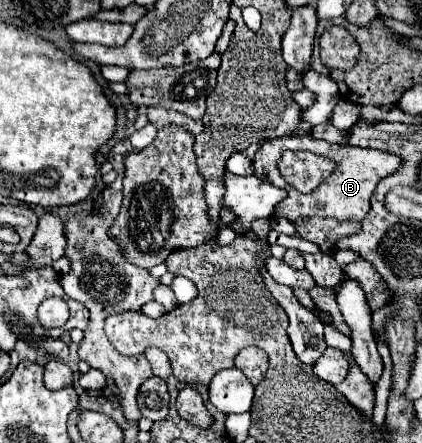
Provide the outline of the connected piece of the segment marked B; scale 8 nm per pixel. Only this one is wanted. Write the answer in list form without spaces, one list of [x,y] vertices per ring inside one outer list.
[[[293,135],[293,137],[281,137],[281,139],[271,139],[271,141],[261,143],[261,147],[257,149],[257,153],[253,157],[255,175],[259,179],[269,177],[269,181],[273,181],[273,185],[277,185],[279,177],[275,171],[275,163],[277,163],[277,157],[281,155],[281,151],[285,151],[285,149],[311,151],[311,153],[327,157],[335,163],[335,169],[331,171],[331,175],[315,191],[311,191],[307,195],[305,193],[287,193],[287,197],[275,207],[273,215],[289,219],[291,223],[295,223],[299,219],[311,219],[311,217],[333,217],[337,221],[355,221],[355,223],[363,221],[363,217],[369,213],[369,199],[371,199],[373,189],[379,183],[379,179],[387,177],[389,173],[395,173],[401,165],[401,159],[397,155],[391,155],[385,151],[351,147],[351,145],[333,145],[327,141],[317,141],[309,135]]]

